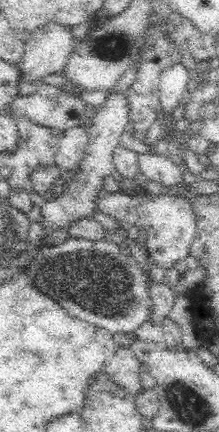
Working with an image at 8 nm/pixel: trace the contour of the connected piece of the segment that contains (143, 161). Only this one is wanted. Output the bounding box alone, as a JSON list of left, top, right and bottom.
[137,153,183,185]

